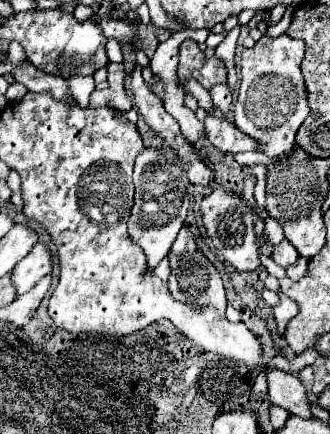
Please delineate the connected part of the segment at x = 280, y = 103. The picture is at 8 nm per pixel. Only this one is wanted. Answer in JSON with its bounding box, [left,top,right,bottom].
[234,33,310,157]

